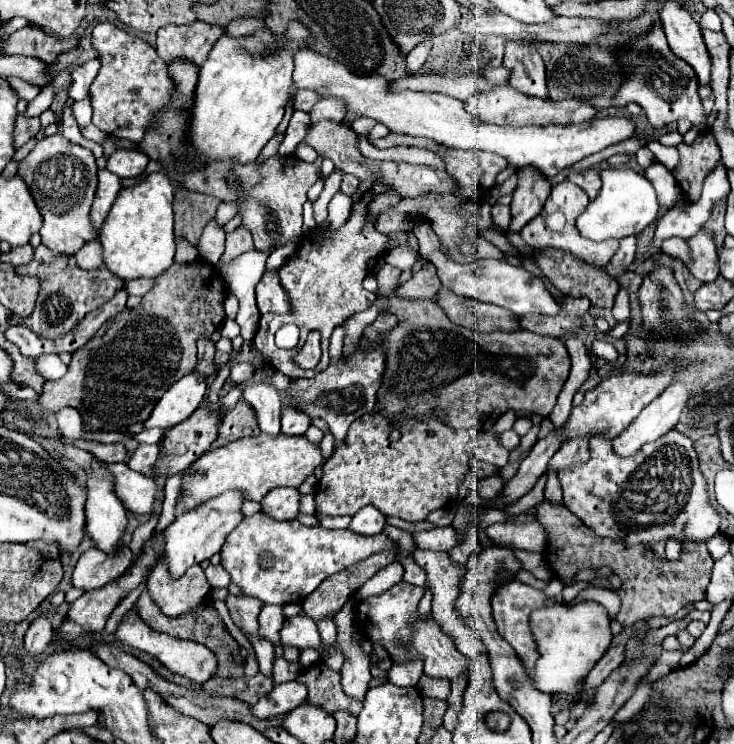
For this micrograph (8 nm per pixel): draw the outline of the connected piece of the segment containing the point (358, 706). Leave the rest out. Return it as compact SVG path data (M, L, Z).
M316 662L306 668L298 676L298 682L308 688L306 702L320 706L328 714L348 710L352 716L358 716L362 710L362 702L354 702L354 698L346 696L346 692L342 690L342 674L330 670L324 662Z

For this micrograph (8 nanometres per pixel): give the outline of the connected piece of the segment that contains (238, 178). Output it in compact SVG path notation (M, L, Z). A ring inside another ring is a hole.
M270 156L266 162L242 164L234 160L214 160L206 170L182 176L188 190L210 194L222 202L232 202L242 216L242 226L252 232L256 250L274 250L288 240L300 240L302 236L302 206L308 200L308 188L318 180L318 168L308 168L308 162L296 156Z

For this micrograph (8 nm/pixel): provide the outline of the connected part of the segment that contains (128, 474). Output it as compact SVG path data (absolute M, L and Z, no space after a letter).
M124 462L102 464L104 470L114 478L116 496L136 514L152 514L152 504L156 498L156 484L152 478L146 478L130 470Z

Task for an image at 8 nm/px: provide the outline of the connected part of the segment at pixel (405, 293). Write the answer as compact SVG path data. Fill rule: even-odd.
M430 264L428 268L420 269L410 280L400 285L396 290L396 296L408 299L433 299L442 284L436 276L434 265Z

